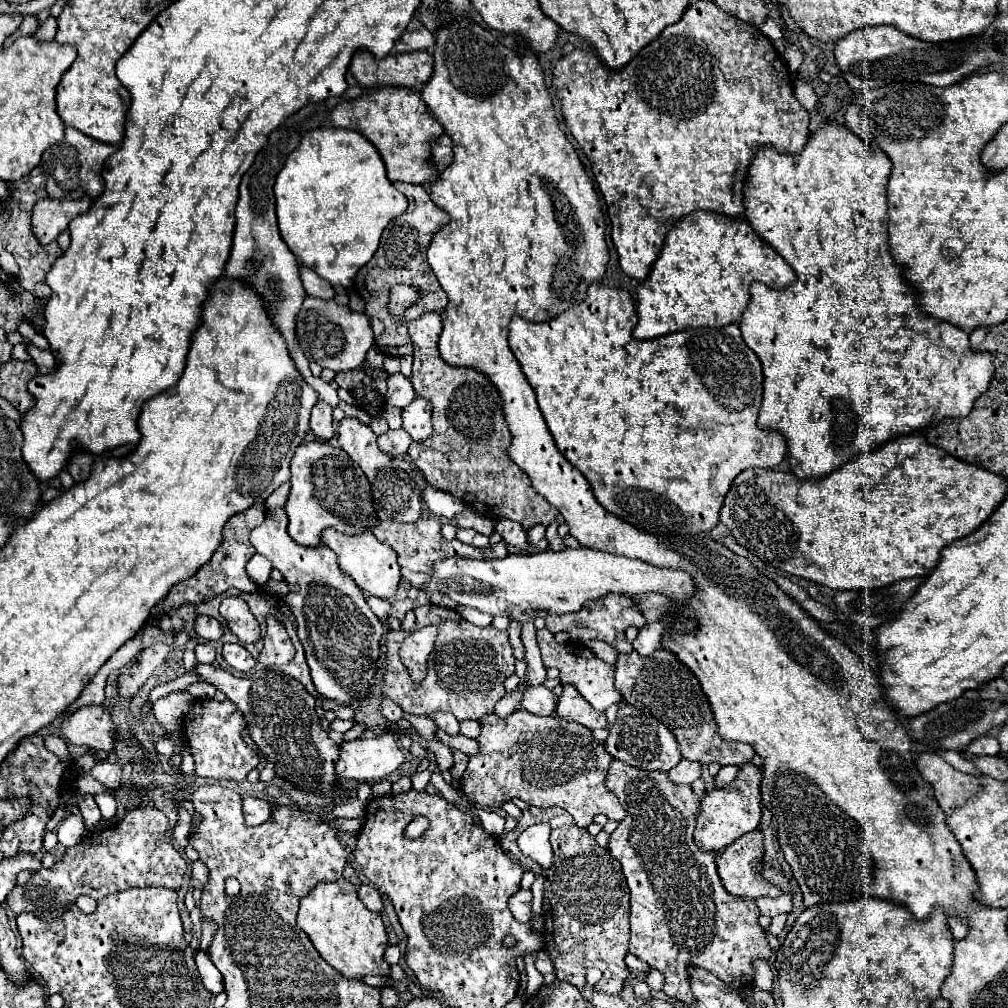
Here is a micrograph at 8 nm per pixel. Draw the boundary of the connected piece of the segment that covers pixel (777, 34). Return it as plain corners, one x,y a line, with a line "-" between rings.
767,19
767,21
761,25
761,31
763,31
771,41
783,39
783,31
781,31
781,27
779,27
773,19

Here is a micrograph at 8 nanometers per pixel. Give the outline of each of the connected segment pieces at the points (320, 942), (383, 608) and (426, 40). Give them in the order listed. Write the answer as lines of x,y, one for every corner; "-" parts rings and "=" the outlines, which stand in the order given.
345,879
333,883
317,883
309,895
301,899
297,925
307,933
319,955
347,979
363,979
367,975
387,975
389,965
383,961
387,933
379,913
369,911
357,897
357,887
=
367,595
367,597
365,597
365,601
371,605
371,611
373,611
377,617
381,617
381,619
385,619
385,617
387,617
389,601
385,601
385,599
377,599
377,597
373,597
373,595
=
411,19
405,33
395,41
395,51
411,53
411,51
419,51
419,49
429,49
429,47
433,47
433,43
435,43
433,35
421,25
421,21

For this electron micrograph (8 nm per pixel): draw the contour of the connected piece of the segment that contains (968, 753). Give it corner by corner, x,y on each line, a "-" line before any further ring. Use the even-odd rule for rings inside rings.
979,737
977,741
973,741
973,745
969,745
969,747
965,747
963,749
963,753
961,753
961,757
963,759
971,759
971,757
979,757
979,755
997,755
999,753
999,741
995,739
995,737

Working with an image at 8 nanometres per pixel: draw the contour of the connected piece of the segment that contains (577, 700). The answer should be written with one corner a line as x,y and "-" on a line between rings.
565,685
565,687
563,687
563,695
561,695
561,699
557,701
557,707
555,707
555,717
565,719
565,721
575,721
575,723
587,727
589,731
607,727
607,717
605,717
605,713
597,713
597,711
577,693
577,689
573,689
573,685

